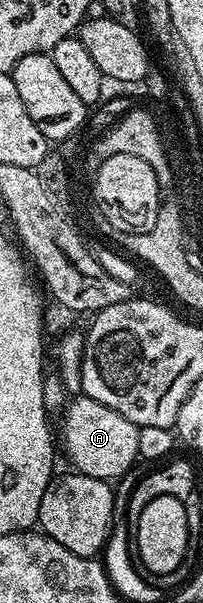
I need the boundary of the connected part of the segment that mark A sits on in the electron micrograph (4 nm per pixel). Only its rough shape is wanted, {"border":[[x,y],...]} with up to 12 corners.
{"border":[[78,394],[60,416],[69,467],[116,481],[139,459],[137,426]]}

